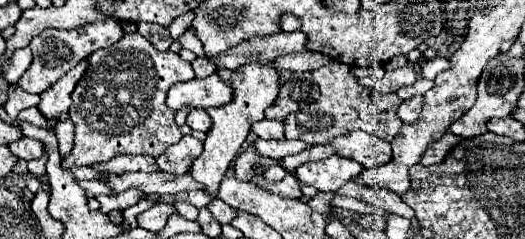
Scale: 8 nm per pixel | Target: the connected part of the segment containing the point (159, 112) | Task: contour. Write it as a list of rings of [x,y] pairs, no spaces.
[[[125,33],[121,41],[107,49],[99,49],[89,57],[89,67],[81,81],[77,83],[75,91],[71,93],[73,105],[69,109],[69,117],[75,123],[75,145],[69,157],[63,159],[63,167],[79,167],[79,165],[93,165],[93,163],[105,163],[117,155],[151,155],[159,157],[171,147],[175,141],[179,141],[183,135],[175,123],[175,113],[165,107],[167,91],[177,81],[191,81],[195,79],[195,73],[191,69],[191,63],[183,61],[173,51],[157,51],[155,45],[151,45],[141,33]]]

